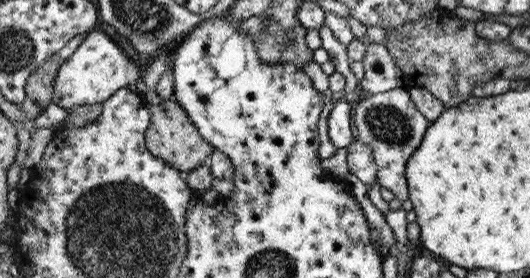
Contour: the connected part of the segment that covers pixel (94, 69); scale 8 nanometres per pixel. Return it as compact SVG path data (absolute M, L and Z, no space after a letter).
M89 31L75 52L60 65L51 102L67 111L76 106L106 102L118 89L140 80L145 66L141 62L133 62L106 33Z

